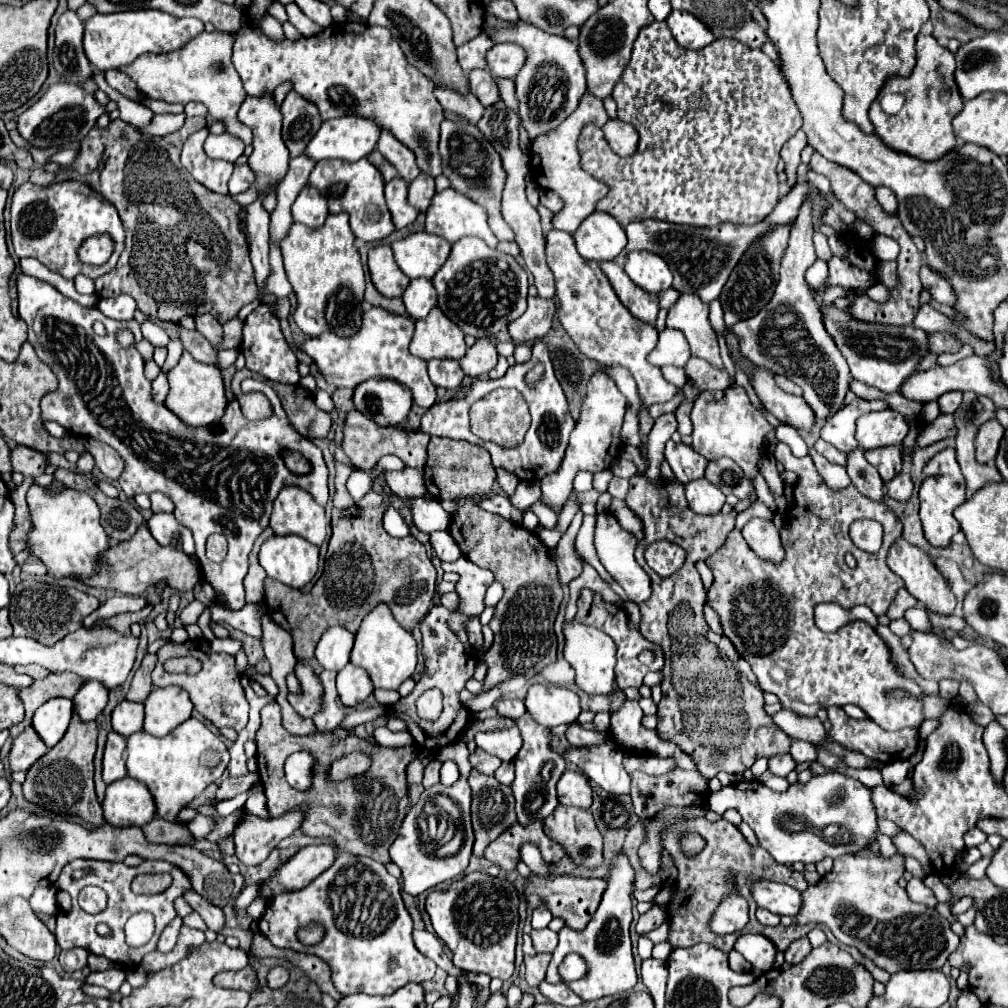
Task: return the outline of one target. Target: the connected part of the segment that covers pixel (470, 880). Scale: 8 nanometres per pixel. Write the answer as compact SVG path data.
M470 872L446 890L432 890L426 898L434 932L452 950L452 962L466 972L484 972L508 980L514 972L514 948L518 930L518 890L508 878Z

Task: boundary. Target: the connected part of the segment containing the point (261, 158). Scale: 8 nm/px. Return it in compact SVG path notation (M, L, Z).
M264 94L264 96L248 96L244 98L242 106L240 106L240 112L238 112L238 118L242 120L242 124L245 124L252 130L254 134L254 140L252 140L252 146L254 146L254 152L252 156L248 158L248 166L252 166L252 170L256 170L256 184L244 192L244 194L236 194L234 200L242 206L250 204L250 200L256 200L256 192L266 188L266 184L270 182L280 182L284 178L284 172L288 170L288 148L284 146L282 138L280 138L280 128L282 128L282 112L278 108L278 104L274 102L274 96L272 94Z

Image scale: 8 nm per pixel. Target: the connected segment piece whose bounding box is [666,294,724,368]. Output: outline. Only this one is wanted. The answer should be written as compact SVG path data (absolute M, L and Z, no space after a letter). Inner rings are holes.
M680 294L678 302L668 310L666 326L676 328L686 336L692 356L704 358L718 368L724 366L720 360L716 332L712 330L708 320L708 304L702 302L698 296Z

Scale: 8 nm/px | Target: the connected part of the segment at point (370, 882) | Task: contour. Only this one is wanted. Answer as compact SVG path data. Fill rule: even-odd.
M338 854L336 860L334 860L334 864L332 864L326 872L322 872L316 880L312 880L306 888L302 888L302 890L298 890L298 892L280 894L280 896L272 898L272 900L266 904L266 910L258 920L258 930L260 930L274 946L278 946L278 948L290 948L290 950L296 950L296 952L306 952L306 954L314 954L314 956L322 958L322 960L330 966L330 970L332 970L332 984L334 984L334 988L336 988L342 996L356 994L356 992L366 992L366 994L392 994L396 988L402 988L404 984L410 984L410 982L418 982L418 984L428 982L428 980L434 978L434 972L436 972L436 964L434 964L432 960L428 960L426 956L422 956L422 954L416 950L414 942L412 942L412 918L410 918L408 910L404 908L404 902L402 902L402 896L400 896L400 884L398 884L398 880L384 868L384 864L380 864L380 862L372 860L372 858L354 858L354 856L350 856L350 854ZM348 868L358 868L358 872L354 872L354 874L360 878L360 882L350 884L352 888L346 888L346 892L344 892L344 888L338 888L338 876L340 876L342 870L348 870ZM310 924L320 924L320 926L324 928L324 936L322 936L322 940L320 940L318 944L306 946L306 944L302 944L302 942L298 940L298 930L300 930L300 928L306 928L306 926L310 926Z

